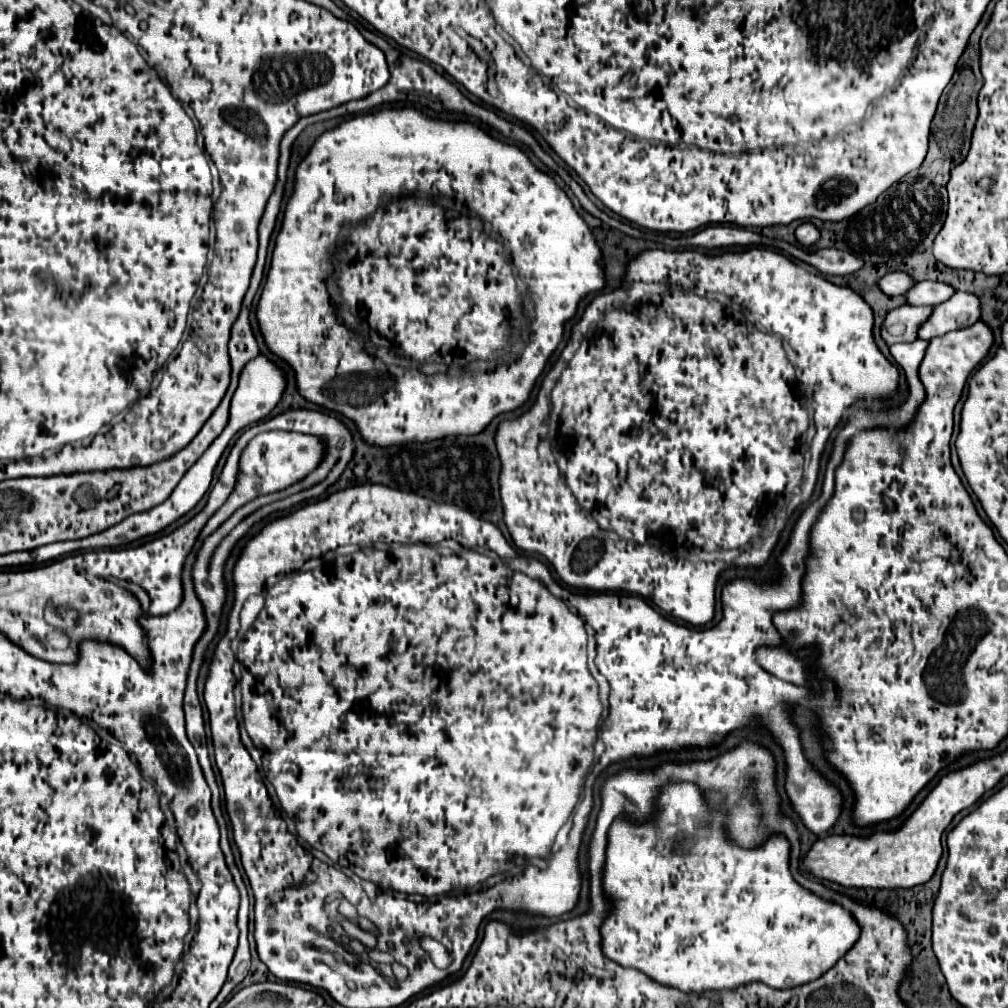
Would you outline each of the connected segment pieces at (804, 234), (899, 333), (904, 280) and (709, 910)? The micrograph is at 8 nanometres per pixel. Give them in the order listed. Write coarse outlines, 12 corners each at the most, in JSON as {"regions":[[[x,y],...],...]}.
{"regions":[[[805,222],[795,230],[801,246],[817,242],[819,230]],[[931,306],[893,308],[881,326],[881,338],[917,340],[917,324]],[[889,272],[877,282],[887,296],[905,294],[913,284],[905,272]],[[695,784],[609,830],[603,952],[795,988],[859,936]]]}

